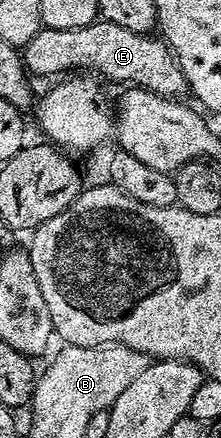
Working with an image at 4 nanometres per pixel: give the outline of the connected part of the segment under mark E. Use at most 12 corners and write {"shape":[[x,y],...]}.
{"shape":[[103,21],[43,26],[22,49],[33,76],[71,71],[163,99],[188,82],[163,38]]}

